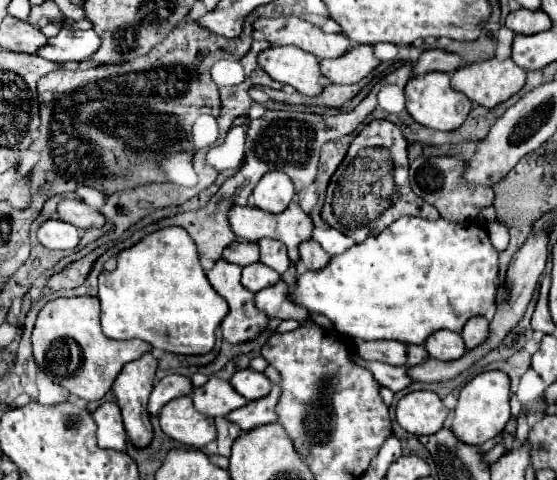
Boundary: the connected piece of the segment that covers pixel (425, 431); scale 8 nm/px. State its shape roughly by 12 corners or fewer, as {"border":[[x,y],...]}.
{"border":[[434,391],[404,395],[396,421],[414,435],[434,435],[448,409]]}

